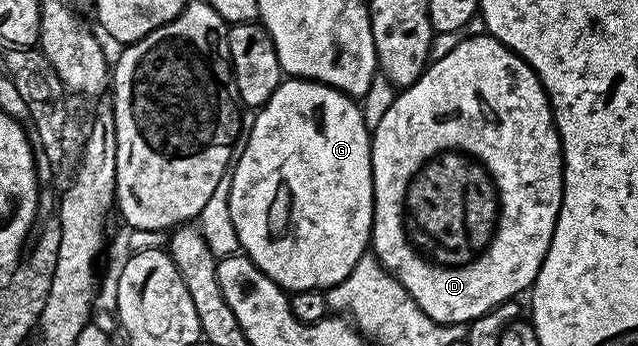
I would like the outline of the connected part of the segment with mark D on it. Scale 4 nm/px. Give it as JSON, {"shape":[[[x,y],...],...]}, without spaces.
{"shape":[[[482,33],[480,35],[469,35],[462,38],[459,45],[455,45],[455,49],[451,49],[451,53],[447,53],[447,57],[442,59],[433,59],[432,62],[426,66],[424,73],[416,79],[413,84],[404,89],[398,90],[396,94],[392,96],[389,108],[381,115],[381,120],[378,121],[377,127],[372,128],[371,131],[371,146],[373,149],[373,237],[371,240],[372,254],[377,256],[377,262],[385,268],[386,271],[391,272],[398,281],[403,285],[403,289],[407,289],[407,293],[411,293],[411,297],[419,305],[419,309],[423,309],[423,313],[427,313],[427,317],[431,317],[436,323],[459,323],[462,325],[468,325],[473,322],[474,319],[483,317],[493,308],[497,307],[501,303],[507,303],[518,298],[517,294],[521,290],[532,288],[533,282],[537,280],[537,274],[539,269],[543,265],[545,260],[545,254],[547,249],[551,245],[553,240],[553,234],[555,233],[555,225],[557,224],[557,218],[561,212],[561,194],[565,188],[565,160],[561,154],[561,138],[557,132],[557,125],[553,122],[553,109],[549,106],[549,97],[545,94],[543,85],[539,81],[539,77],[534,71],[524,63],[516,55],[514,51],[503,46],[498,39],[493,38],[488,33]]]}

